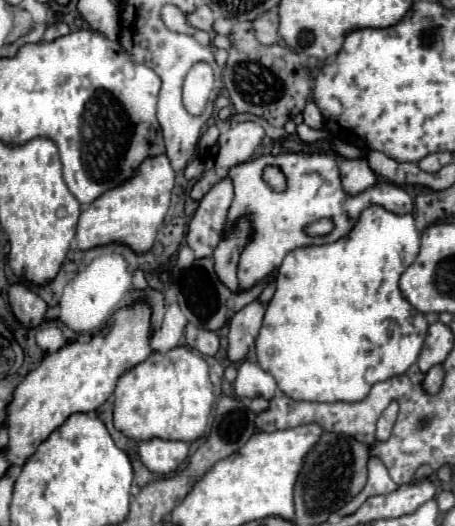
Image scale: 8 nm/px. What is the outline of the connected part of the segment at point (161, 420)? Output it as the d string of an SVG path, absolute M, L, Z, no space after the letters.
M175 347L169 353L151 353L143 363L123 373L115 389L113 423L137 443L155 437L191 443L205 435L213 401L205 359L189 347Z

